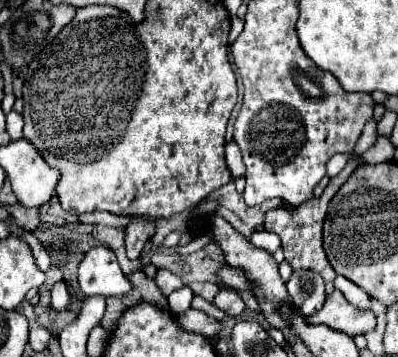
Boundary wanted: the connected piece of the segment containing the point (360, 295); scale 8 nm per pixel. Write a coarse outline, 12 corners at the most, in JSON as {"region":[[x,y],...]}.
{"region":[[337,276],[335,288],[355,308],[369,310],[371,296],[347,278]]}

